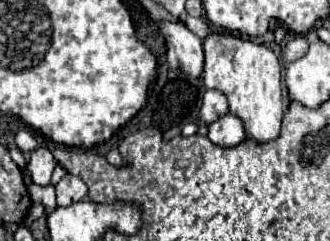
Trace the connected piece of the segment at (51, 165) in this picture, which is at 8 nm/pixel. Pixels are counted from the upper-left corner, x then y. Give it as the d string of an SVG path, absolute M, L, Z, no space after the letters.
M36 148L28 162L28 172L32 176L32 182L38 186L50 184L52 170L56 168L56 160L48 148Z

